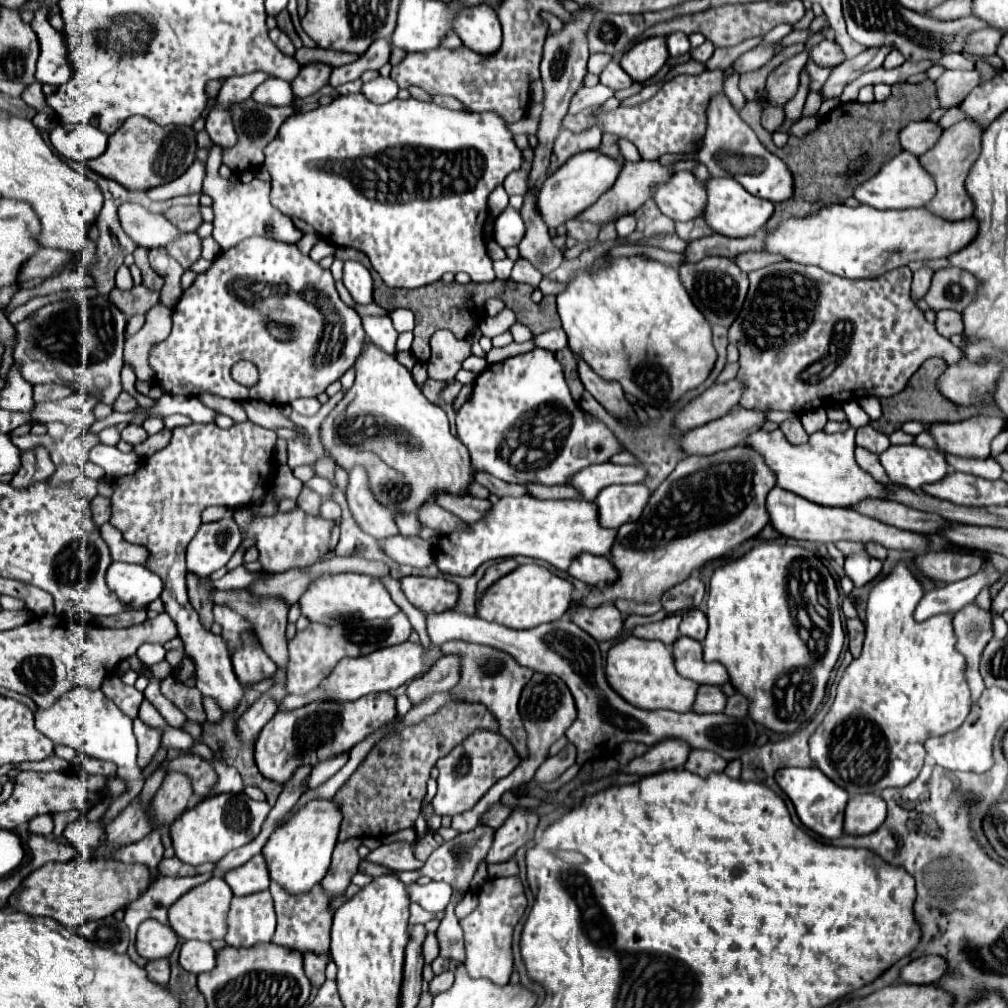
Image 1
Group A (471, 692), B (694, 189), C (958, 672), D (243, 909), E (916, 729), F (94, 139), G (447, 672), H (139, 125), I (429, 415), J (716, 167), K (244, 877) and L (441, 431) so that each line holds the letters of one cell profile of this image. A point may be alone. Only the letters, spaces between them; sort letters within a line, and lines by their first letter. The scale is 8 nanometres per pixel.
A
B
C E
D
F
G
H
I L
J
K

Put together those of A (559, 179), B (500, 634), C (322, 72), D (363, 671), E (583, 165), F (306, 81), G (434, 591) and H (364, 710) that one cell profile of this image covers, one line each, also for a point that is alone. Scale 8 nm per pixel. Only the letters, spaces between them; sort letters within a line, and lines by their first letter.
A E
B
C F
D
G
H

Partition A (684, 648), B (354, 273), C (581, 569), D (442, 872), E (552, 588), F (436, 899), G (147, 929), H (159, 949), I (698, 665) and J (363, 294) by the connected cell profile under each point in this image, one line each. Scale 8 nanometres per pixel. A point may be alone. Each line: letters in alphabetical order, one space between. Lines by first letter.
A I
B J
C
D
E
F
G H

